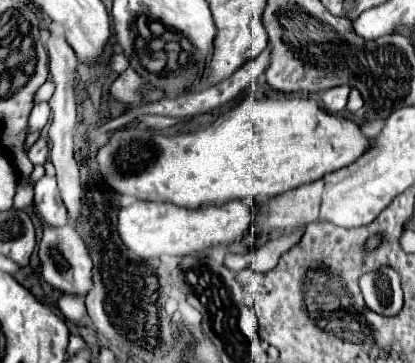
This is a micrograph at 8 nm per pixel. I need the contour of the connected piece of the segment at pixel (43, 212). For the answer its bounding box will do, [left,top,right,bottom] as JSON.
[34,177,68,225]

